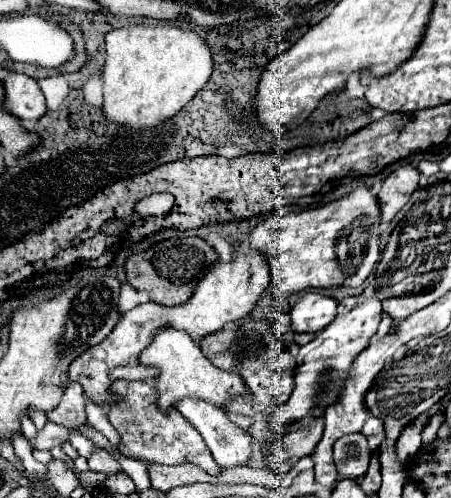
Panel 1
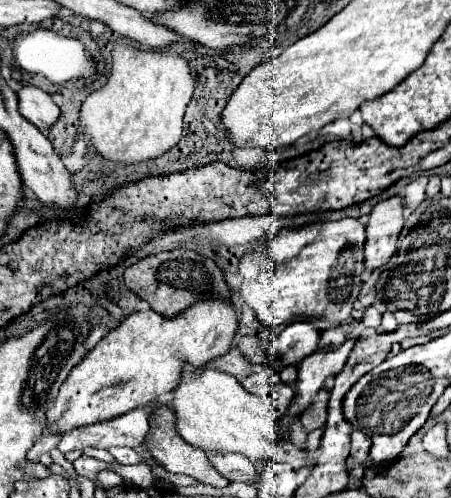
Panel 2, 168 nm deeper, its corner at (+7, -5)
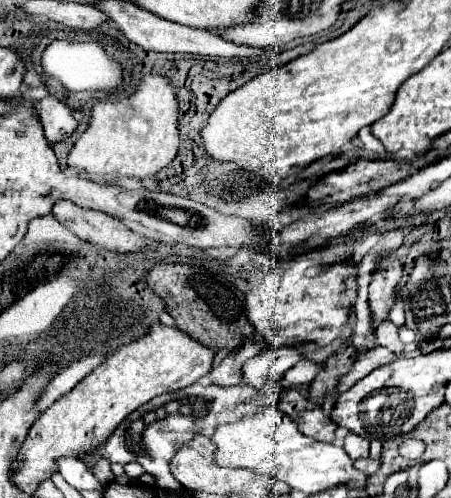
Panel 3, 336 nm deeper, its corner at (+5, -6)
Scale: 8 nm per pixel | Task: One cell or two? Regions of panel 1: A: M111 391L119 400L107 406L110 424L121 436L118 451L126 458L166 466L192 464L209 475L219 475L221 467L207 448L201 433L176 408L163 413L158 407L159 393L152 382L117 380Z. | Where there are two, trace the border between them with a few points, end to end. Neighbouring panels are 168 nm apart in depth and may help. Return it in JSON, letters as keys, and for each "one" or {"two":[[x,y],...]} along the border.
{"A":"one"}

